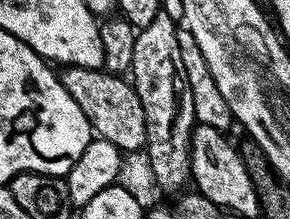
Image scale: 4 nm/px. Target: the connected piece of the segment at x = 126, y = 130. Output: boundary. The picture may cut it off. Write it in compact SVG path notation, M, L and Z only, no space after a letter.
M76 64L64 67L64 69L64 72L58 73L59 81L65 86L69 98L73 98L73 102L77 102L77 106L81 106L81 114L85 114L85 118L91 123L92 133L98 139L112 143L123 154L135 152L138 148L140 151L147 143L147 123L145 122L145 110L141 110L141 98L137 98L135 85L131 83L130 79L106 70L82 68Z

